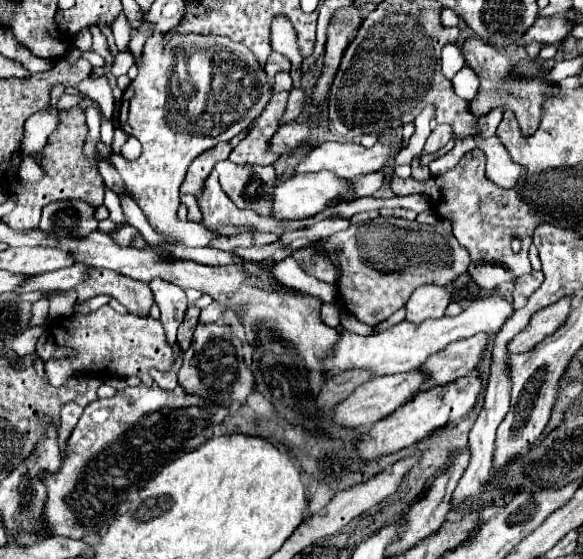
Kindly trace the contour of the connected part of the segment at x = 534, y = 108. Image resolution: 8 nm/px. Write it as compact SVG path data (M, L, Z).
M471 38L465 42L463 46L463 56L465 56L465 62L469 68L473 68L477 72L477 76L481 78L481 88L479 88L479 94L475 96L473 102L469 102L471 106L471 112L481 118L485 114L489 114L493 108L497 106L507 106L507 108L513 108L517 112L517 122L519 122L519 128L525 136L531 136L537 126L539 126L539 120L541 120L541 92L545 92L545 88L555 88L555 84L547 84L547 82L541 82L539 78L521 78L521 76L515 76L511 74L513 72L513 64L511 60L499 52L497 48L491 48L487 44L483 44L481 40L477 38Z

